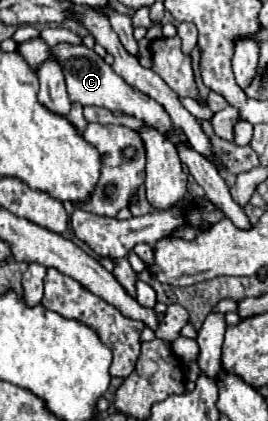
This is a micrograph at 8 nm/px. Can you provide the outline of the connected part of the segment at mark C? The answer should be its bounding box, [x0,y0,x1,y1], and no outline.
[16,37,172,133]

